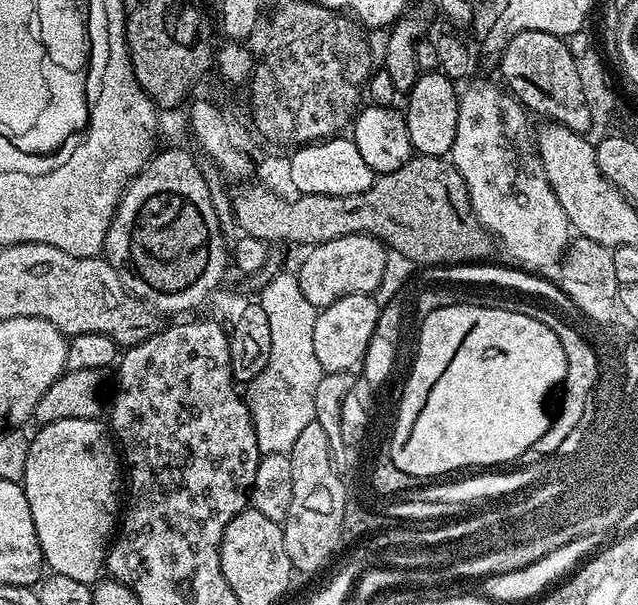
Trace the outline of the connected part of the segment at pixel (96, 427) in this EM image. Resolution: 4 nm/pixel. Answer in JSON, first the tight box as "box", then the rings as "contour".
{"box":[22,418,122,584],"contour":[[[96,418],[64,419],[41,425],[39,429],[36,430],[38,431],[37,434],[33,433],[31,435],[32,443],[30,444],[30,456],[26,456],[26,476],[22,483],[24,491],[26,492],[26,500],[30,504],[30,516],[34,516],[34,528],[38,532],[38,544],[44,553],[45,567],[53,574],[70,576],[70,580],[78,580],[79,582],[87,582],[89,584],[99,582],[102,575],[105,573],[110,539],[113,537],[114,531],[118,526],[116,489],[119,488],[120,482],[122,486],[122,462],[118,457],[117,447],[114,445],[105,423],[103,421],[101,422],[102,423]]]}

